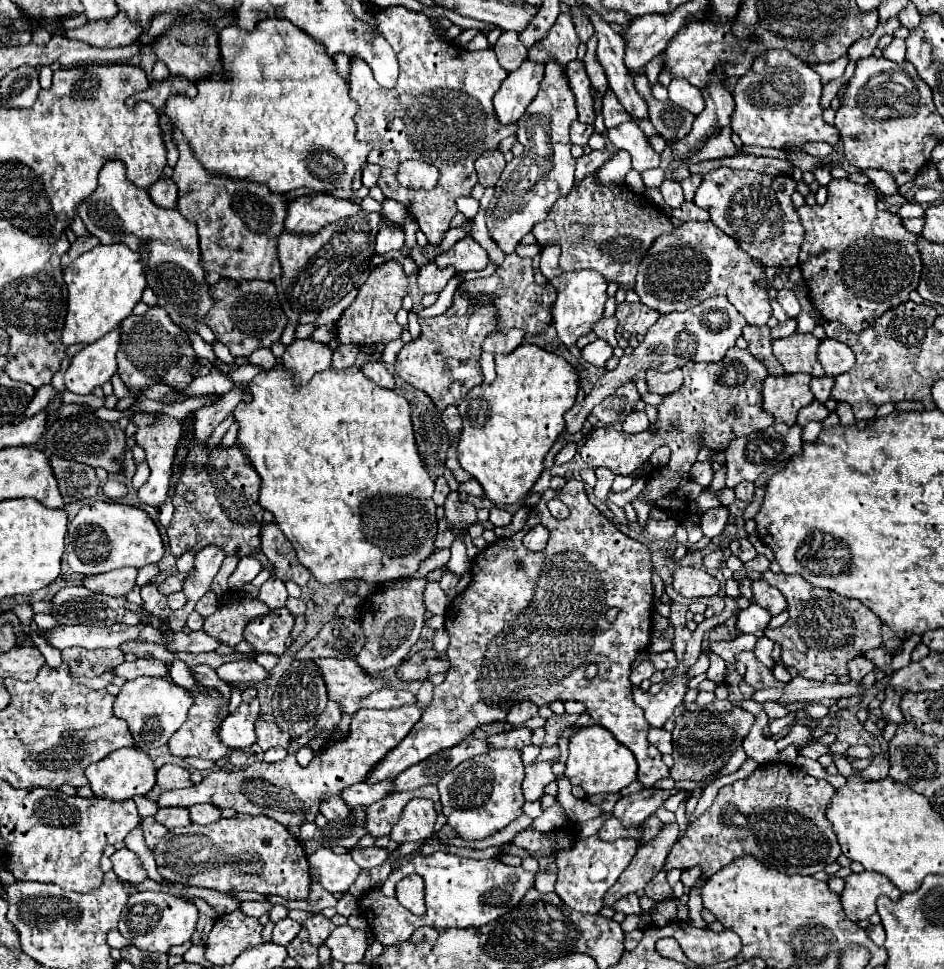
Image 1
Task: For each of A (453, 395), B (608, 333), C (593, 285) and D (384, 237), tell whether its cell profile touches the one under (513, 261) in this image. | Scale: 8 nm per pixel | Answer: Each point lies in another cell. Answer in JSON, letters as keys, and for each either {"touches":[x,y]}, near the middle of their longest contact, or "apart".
{"A":{"touches":[490,301]},"B":"apart","C":{"touches":[553,301]},"D":"apart"}

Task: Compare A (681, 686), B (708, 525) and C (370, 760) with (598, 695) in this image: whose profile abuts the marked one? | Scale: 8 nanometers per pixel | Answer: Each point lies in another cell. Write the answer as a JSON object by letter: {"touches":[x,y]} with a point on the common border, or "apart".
{"A":{"touches":[639,708]},"B":"apart","C":{"touches":[395,746]}}

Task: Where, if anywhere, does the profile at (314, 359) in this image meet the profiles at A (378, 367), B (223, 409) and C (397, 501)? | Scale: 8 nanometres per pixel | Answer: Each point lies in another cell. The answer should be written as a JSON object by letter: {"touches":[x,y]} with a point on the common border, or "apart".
{"A":"apart","B":"apart","C":{"touches":[308,380]}}

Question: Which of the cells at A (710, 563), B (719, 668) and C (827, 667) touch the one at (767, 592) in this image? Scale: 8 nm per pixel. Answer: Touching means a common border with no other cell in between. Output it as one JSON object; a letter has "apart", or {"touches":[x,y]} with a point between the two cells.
{"A":"apart","B":"apart","C":{"touches":[777,590]}}

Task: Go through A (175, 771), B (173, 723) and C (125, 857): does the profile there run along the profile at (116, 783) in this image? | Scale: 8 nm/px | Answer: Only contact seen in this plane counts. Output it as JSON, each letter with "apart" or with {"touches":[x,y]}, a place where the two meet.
{"A":{"touches":[155,782]},"B":{"touches":[142,749]},"C":"apart"}

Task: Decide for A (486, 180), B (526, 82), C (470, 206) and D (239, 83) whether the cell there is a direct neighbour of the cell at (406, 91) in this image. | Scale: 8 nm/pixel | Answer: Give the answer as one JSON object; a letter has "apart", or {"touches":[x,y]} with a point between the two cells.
{"A":{"touches":[477,159]},"B":{"touches":[493,107]},"C":{"touches":[456,198]},"D":{"touches":[356,124]}}

